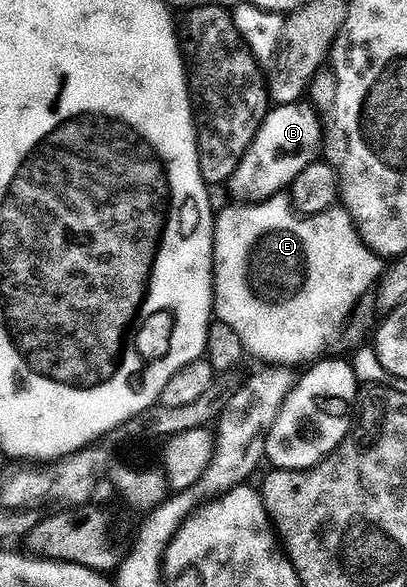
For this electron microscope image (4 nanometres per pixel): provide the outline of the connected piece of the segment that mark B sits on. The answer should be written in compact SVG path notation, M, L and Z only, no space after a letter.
M278 103L267 112L262 120L260 131L252 143L252 147L244 155L240 167L230 178L229 188L234 188L237 198L247 199L257 203L268 197L279 196L283 191L289 190L301 173L314 162L317 162L324 153L324 117L317 113L310 105L290 105L291 103Z

